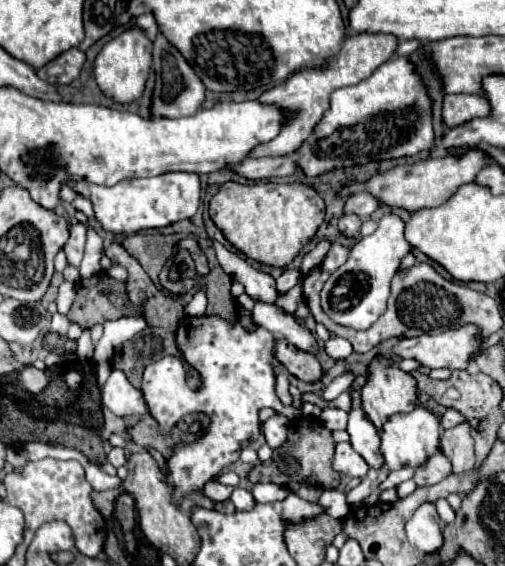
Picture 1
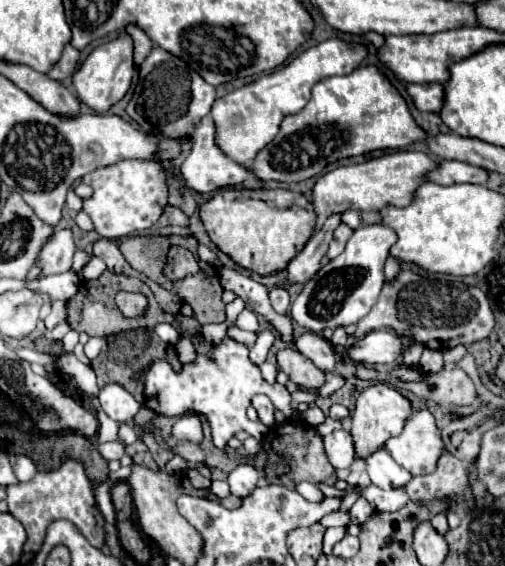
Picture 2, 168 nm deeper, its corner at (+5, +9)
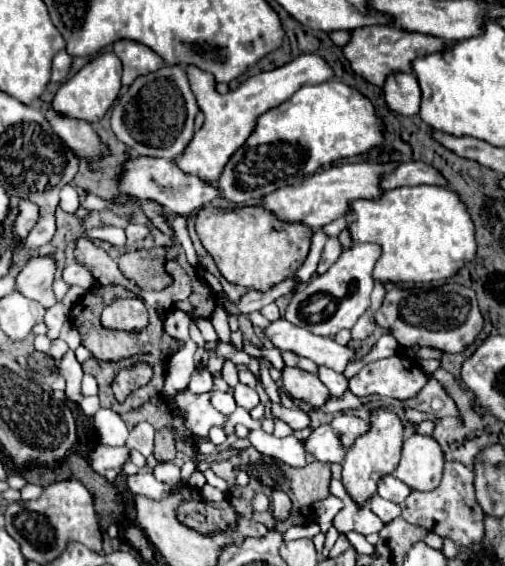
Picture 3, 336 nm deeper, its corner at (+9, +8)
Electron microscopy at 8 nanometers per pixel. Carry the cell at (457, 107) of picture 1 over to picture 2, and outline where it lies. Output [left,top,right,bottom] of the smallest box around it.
[408,82,444,112]

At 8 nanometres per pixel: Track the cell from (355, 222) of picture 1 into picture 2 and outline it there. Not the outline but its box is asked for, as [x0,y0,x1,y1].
[328,222,352,258]

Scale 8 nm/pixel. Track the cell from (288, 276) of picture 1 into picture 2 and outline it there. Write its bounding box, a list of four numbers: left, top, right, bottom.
[270,286,290,314]

